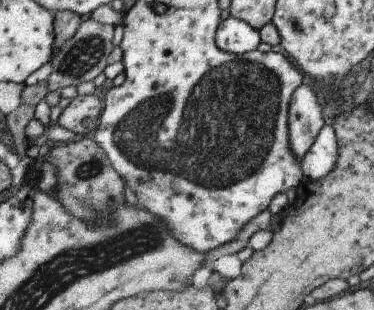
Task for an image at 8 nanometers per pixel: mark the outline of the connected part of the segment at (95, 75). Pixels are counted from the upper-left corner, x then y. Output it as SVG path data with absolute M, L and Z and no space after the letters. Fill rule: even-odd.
M84 17L75 34L65 40L61 46L57 46L57 50L53 52L50 60L52 71L46 81L48 92L61 91L66 86L76 87L77 84L87 81L92 81L94 87L101 86L105 80L102 71L107 65L112 50L113 31L114 26L112 25L99 24L88 17Z

